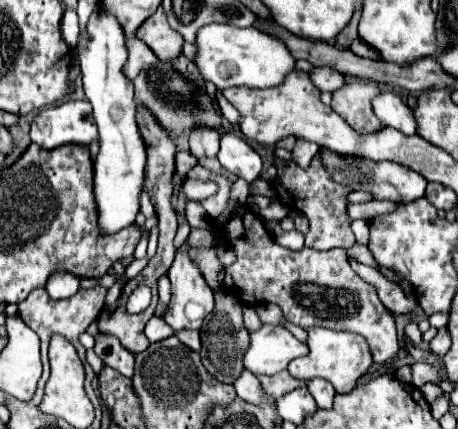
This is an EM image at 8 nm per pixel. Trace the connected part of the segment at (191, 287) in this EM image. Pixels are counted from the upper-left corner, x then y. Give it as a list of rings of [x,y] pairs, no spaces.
[[[182,246],[178,248],[176,252],[176,258],[174,258],[174,264],[172,268],[168,270],[168,278],[172,282],[172,298],[166,306],[166,312],[164,312],[164,320],[166,324],[178,332],[178,330],[200,330],[206,314],[210,314],[214,310],[214,296],[212,296],[212,290],[210,286],[206,284],[204,276],[200,274],[200,270],[196,268],[196,264],[188,258],[188,246]]]

